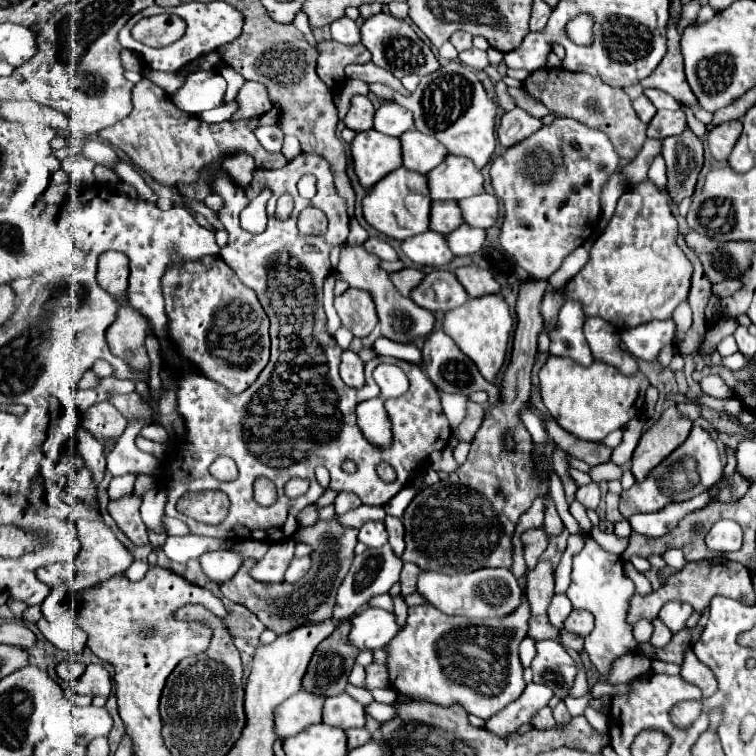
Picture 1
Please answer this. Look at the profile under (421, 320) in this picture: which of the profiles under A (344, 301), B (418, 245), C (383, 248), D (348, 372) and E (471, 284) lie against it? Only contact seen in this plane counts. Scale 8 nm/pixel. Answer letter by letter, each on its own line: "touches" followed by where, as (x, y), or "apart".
A: touches (371, 297)
B: apart
C: touches (371, 252)
D: apart
E: apart

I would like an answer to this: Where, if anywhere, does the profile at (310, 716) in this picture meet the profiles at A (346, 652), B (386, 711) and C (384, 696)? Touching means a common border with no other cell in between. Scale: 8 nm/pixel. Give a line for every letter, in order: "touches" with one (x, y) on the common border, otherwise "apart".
A: touches (314, 692)
B: apart
C: apart

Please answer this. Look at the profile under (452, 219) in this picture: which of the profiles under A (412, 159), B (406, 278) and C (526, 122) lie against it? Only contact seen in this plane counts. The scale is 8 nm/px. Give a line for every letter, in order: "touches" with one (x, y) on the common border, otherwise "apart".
A: apart
B: apart
C: apart

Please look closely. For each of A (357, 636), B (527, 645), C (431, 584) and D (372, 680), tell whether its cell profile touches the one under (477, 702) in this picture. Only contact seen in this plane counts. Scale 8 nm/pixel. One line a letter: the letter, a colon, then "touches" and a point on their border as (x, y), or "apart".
A: touches (393, 638)
B: touches (518, 652)
C: touches (480, 618)
D: touches (388, 675)

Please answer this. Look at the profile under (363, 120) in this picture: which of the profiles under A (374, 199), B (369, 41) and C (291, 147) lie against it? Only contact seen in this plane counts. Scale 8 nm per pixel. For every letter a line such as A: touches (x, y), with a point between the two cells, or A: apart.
A: apart
B: apart
C: apart

